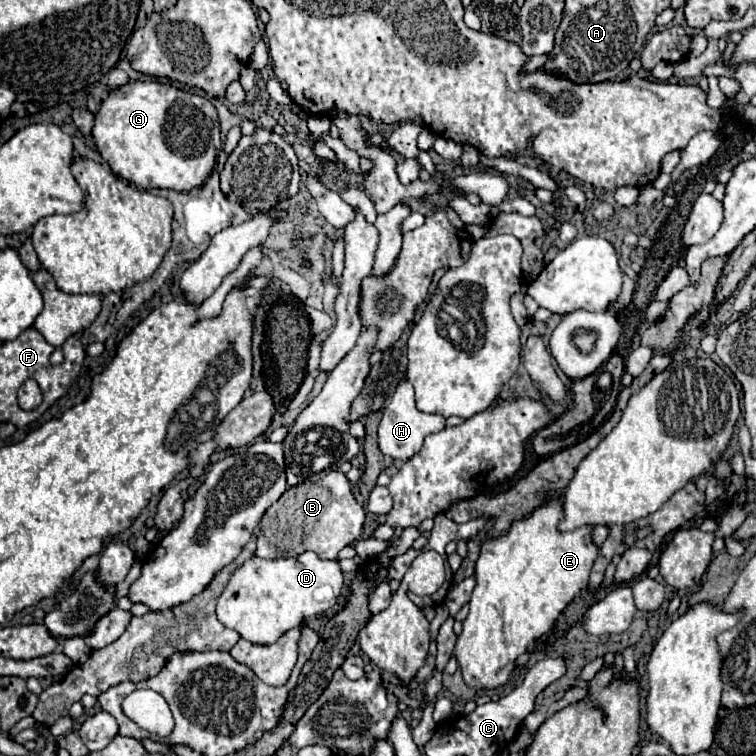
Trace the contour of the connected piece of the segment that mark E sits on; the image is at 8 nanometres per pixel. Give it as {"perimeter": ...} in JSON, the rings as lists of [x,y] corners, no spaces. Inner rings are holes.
{"perimeter":[[[546,492],[546,504],[540,504],[524,516],[522,520],[514,520],[512,526],[502,532],[498,538],[486,540],[480,546],[480,556],[476,560],[476,586],[472,598],[468,602],[470,612],[466,616],[464,630],[458,636],[454,656],[464,674],[464,682],[472,688],[498,688],[506,684],[514,672],[514,662],[520,654],[526,652],[528,644],[542,634],[550,632],[554,620],[562,614],[562,610],[572,602],[576,594],[580,594],[588,586],[590,570],[594,560],[598,558],[600,548],[592,542],[594,526],[582,526],[574,532],[560,532],[558,524],[562,522],[562,496],[554,492]]]}

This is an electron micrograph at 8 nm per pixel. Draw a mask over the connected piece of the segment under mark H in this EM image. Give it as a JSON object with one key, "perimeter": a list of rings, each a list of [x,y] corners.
{"perimeter":[[[402,380],[396,390],[388,396],[382,408],[382,420],[378,426],[378,444],[384,456],[390,456],[394,460],[410,460],[420,448],[426,436],[444,430],[446,418],[438,414],[424,414],[416,408],[414,402],[414,388],[408,380]]]}

